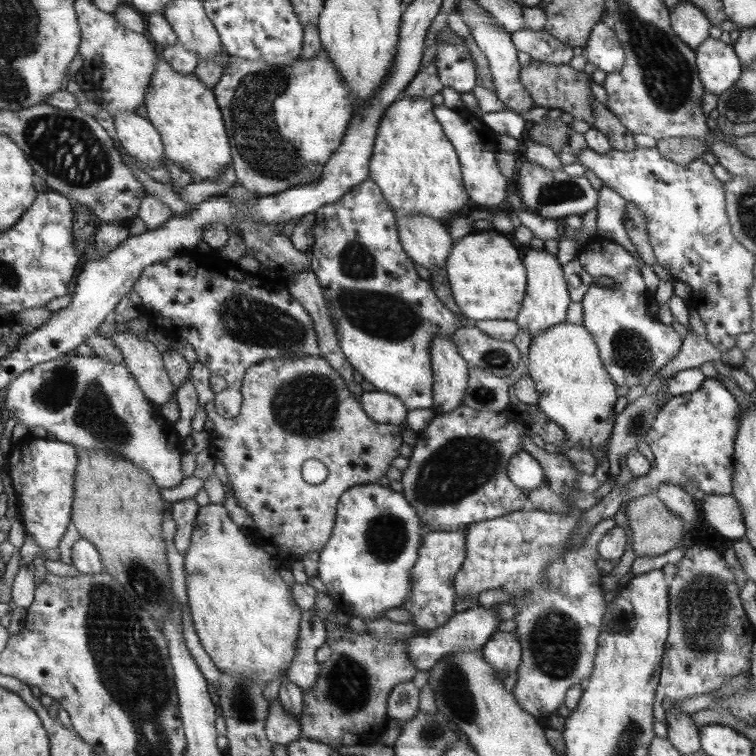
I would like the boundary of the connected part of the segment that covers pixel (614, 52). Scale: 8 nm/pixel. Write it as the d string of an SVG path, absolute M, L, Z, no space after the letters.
M601 22L592 27L583 50L587 61L594 64L597 69L603 70L605 74L623 67L625 56L621 42L615 38L613 30Z

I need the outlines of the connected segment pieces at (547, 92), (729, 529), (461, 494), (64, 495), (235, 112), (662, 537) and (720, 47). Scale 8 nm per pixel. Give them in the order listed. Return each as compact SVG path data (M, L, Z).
M531 60L528 65L520 66L519 78L524 90L532 99L533 106L543 108L557 108L561 112L571 114L573 120L584 120L589 128L593 128L593 96L589 89L590 76L583 71L576 71L568 64L551 66L547 62Z
M706 495L701 502L702 518L720 536L737 540L747 532L739 502L730 495Z
M513 402L496 413L476 411L461 404L460 408L453 409L449 413L434 415L424 431L417 433L417 442L408 457L409 465L402 470L400 478L402 492L400 494L416 510L426 532L462 530L476 522L523 511L527 504L526 496L509 480L506 470L510 458L519 449L522 450L520 440L531 439L533 435L539 435L544 443L553 444L557 448L563 447L566 442L566 432L561 430L556 422L549 419L544 411L538 408L537 411L529 413L519 404L515 409Z
M30 434L12 444L7 454L6 482L11 497L17 504L18 516L23 526L25 536L31 536L33 542L43 550L57 549L61 538L69 526L69 510L71 507L71 494L74 494L73 482L75 478L78 458L72 445L58 442L52 437L34 438Z
M323 50L311 59L299 56L293 64L283 66L232 56L213 92L231 144L235 178L256 195L274 195L319 179L328 158L340 148L352 117L352 96Z
M653 493L626 502L625 516L631 530L631 546L635 556L659 556L677 546L683 534L683 519L673 514Z
M708 37L695 51L696 69L705 92L720 96L739 81L743 68L730 44Z

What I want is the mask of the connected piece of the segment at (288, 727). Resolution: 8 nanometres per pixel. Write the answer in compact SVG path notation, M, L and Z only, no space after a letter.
M273 699L268 704L264 733L271 744L287 746L300 736L300 722L293 715L286 714L286 711L277 699Z

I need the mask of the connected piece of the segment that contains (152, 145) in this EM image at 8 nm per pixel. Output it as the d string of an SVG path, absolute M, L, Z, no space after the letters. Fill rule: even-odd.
M121 111L112 118L117 140L131 158L147 168L158 168L164 160L164 147L156 127L135 113Z

